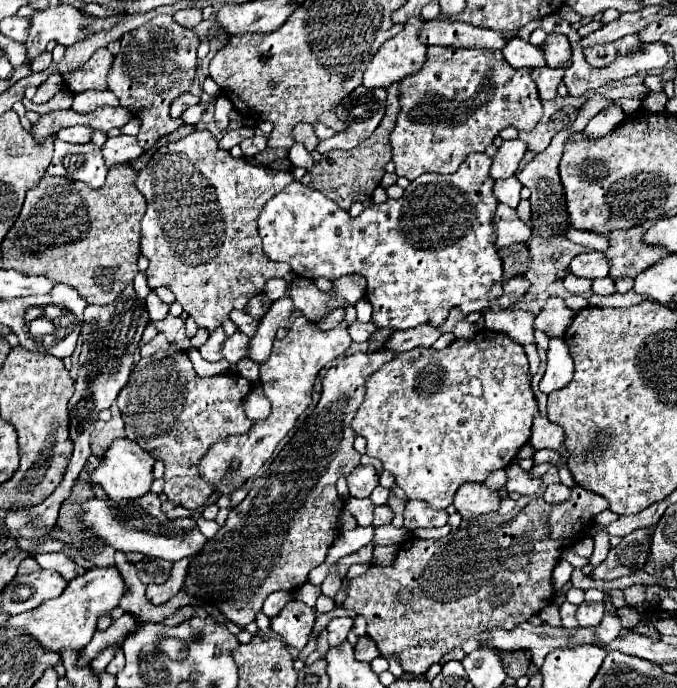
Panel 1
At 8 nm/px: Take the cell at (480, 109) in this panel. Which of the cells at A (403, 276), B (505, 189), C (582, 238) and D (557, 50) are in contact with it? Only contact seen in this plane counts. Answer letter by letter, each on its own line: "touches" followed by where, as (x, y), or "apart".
A: touches (448, 173)
B: apart
C: apart
D: apart

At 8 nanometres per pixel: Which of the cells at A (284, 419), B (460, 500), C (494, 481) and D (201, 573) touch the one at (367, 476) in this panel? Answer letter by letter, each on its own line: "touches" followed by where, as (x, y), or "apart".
A: apart
B: apart
C: apart
D: touches (353, 468)

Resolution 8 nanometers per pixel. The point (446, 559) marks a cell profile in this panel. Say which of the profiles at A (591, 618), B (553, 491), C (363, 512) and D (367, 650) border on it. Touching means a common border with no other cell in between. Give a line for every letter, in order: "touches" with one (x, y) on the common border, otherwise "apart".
A: apart
B: touches (559, 502)
C: apart
D: touches (374, 642)

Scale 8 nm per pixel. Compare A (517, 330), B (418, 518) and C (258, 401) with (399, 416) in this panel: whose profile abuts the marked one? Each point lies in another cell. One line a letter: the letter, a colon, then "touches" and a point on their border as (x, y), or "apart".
A: touches (506, 335)
B: touches (426, 503)
C: apart

